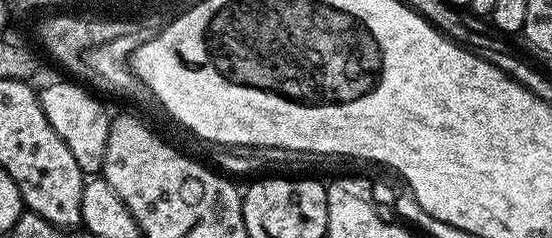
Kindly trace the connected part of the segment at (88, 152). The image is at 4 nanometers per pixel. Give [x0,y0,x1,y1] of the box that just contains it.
[39,83,111,177]

